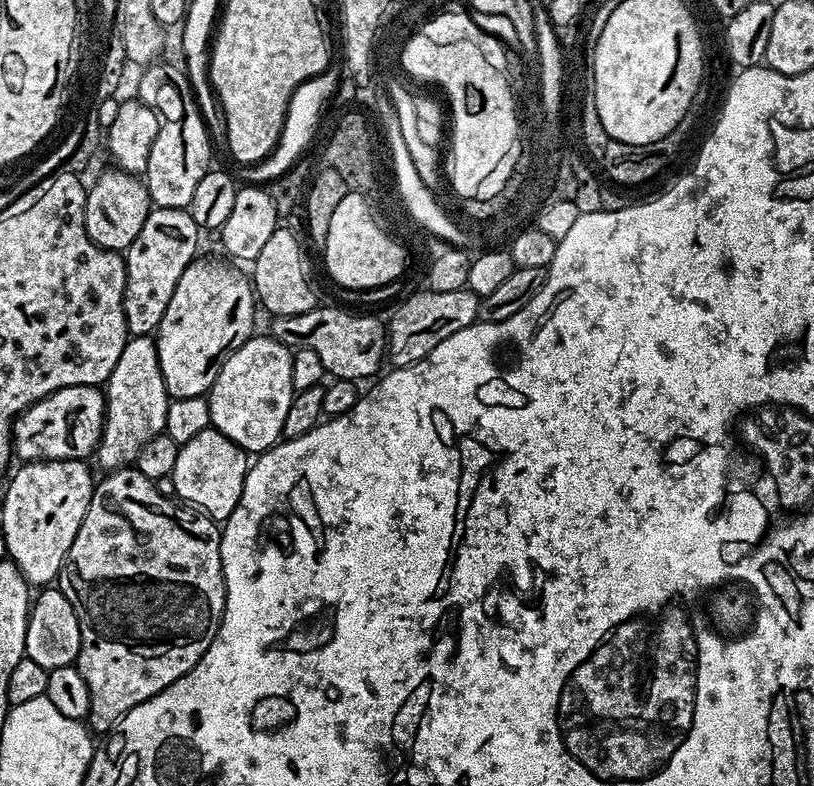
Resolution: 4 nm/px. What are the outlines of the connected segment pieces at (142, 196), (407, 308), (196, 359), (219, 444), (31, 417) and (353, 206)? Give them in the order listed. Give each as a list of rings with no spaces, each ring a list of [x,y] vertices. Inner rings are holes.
[[[109,167],[109,172],[104,172],[87,189],[88,197],[84,207],[84,225],[86,234],[99,246],[108,248],[111,252],[123,253],[138,238],[138,230],[142,230],[142,222],[146,222],[150,211],[147,183],[139,175],[131,172],[121,172],[119,168]]]
[[[459,288],[458,290],[446,290],[445,292],[433,292],[431,290],[423,290],[424,292],[416,292],[396,313],[392,316],[392,325],[389,323],[386,328],[386,356],[391,363],[398,368],[404,368],[408,364],[418,362],[422,358],[426,358],[426,354],[430,354],[430,350],[434,350],[434,346],[438,346],[438,342],[446,342],[446,338],[450,338],[450,334],[458,334],[458,330],[462,330],[466,326],[477,323],[480,315],[481,297],[474,295],[467,288]]]
[[[192,260],[182,270],[170,306],[166,306],[166,314],[162,314],[162,322],[156,327],[154,339],[162,378],[171,399],[205,395],[226,358],[254,334],[258,301],[252,281],[236,269],[239,267],[235,263],[224,260]]]
[[[209,426],[202,430],[202,434],[190,438],[190,442],[180,445],[178,462],[174,462],[174,470],[170,477],[170,485],[172,484],[173,488],[171,491],[185,505],[205,512],[217,522],[223,522],[232,513],[234,506],[238,506],[238,498],[242,498],[244,479],[249,467],[249,453],[230,442],[226,434]]]
[[[94,384],[66,386],[21,412],[12,421],[12,446],[24,462],[84,460],[91,457],[104,429],[104,392]]]
[[[346,193],[331,215],[331,236],[322,255],[329,274],[344,288],[380,288],[404,272],[404,248],[380,229],[372,207],[370,200],[360,200],[358,193]]]

